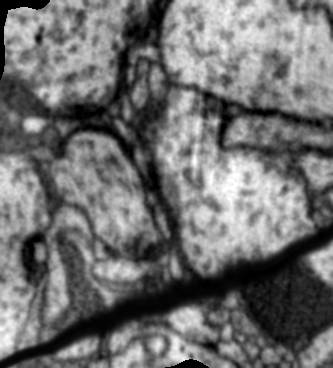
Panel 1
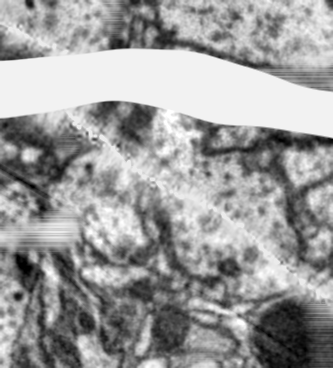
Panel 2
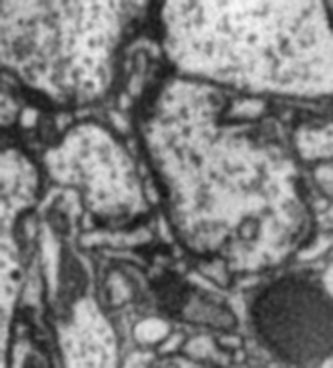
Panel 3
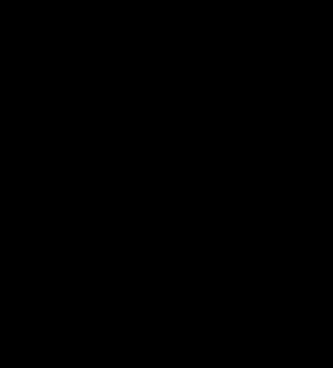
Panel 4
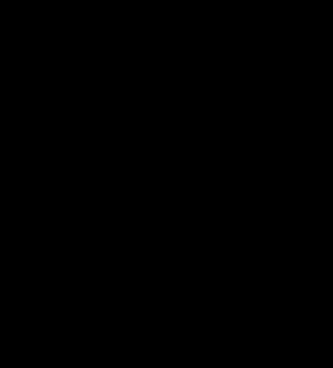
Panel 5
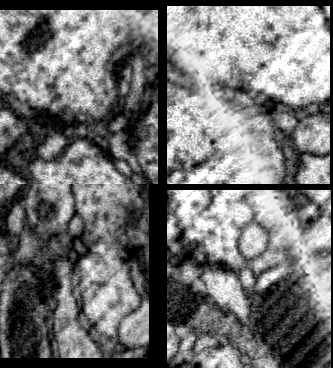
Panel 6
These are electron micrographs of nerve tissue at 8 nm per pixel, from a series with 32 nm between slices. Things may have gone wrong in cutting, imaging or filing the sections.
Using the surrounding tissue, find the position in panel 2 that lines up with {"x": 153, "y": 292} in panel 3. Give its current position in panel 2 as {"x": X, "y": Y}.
{"x": 153, "y": 330}

